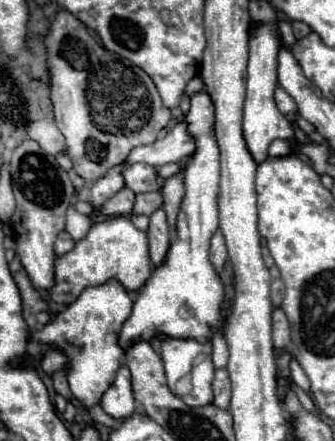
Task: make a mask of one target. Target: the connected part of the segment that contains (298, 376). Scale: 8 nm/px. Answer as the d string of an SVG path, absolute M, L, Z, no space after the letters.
M291 356L289 370L291 370L291 378L293 378L293 382L295 382L299 388L303 388L305 392L309 392L309 382L307 382L307 376L305 376L303 368L299 366L299 362L297 362L297 358L295 358L295 356Z

